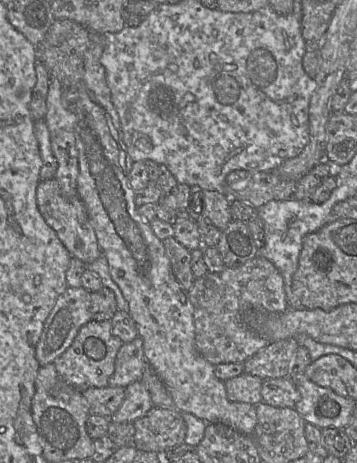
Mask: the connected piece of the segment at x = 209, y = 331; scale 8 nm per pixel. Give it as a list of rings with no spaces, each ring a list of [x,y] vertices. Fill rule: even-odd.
[[[261,254],[239,267],[207,272],[195,279],[187,294],[194,309],[196,349],[213,365],[244,364],[270,343],[247,327],[243,314],[256,310],[268,315],[279,315],[288,309],[283,277],[274,264]]]

